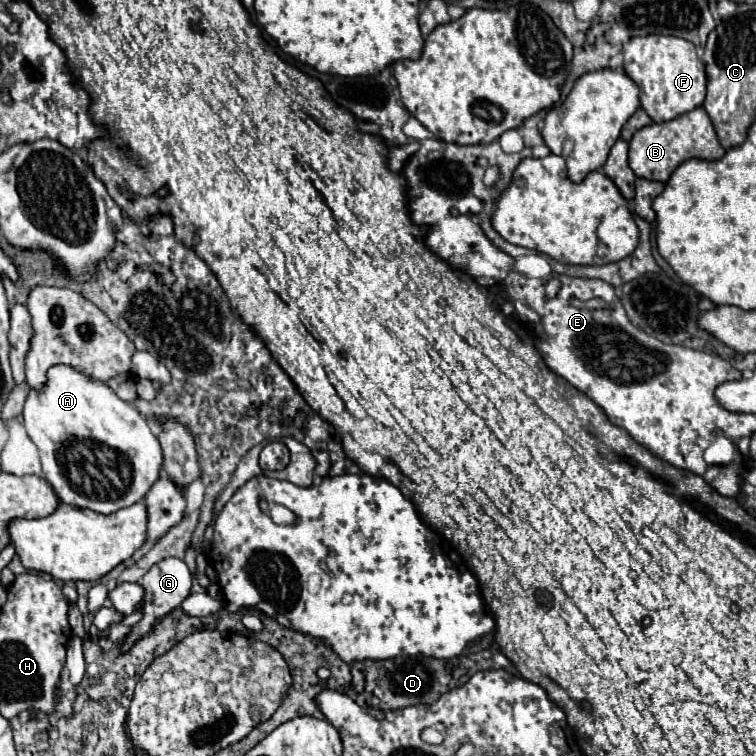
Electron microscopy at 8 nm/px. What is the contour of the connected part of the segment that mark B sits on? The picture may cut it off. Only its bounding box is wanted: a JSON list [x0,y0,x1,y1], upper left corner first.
[630,106,724,182]

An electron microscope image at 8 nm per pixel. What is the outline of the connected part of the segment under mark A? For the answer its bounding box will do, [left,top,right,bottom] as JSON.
[24,366,164,514]

